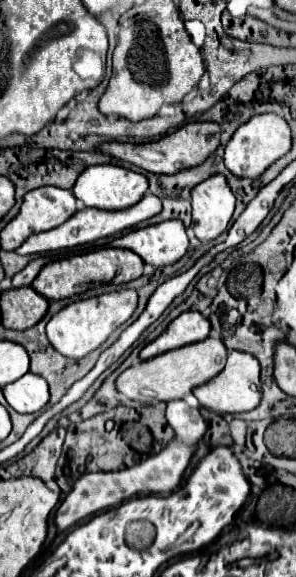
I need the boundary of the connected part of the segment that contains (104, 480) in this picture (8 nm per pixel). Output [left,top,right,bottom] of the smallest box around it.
[55,400,207,530]

